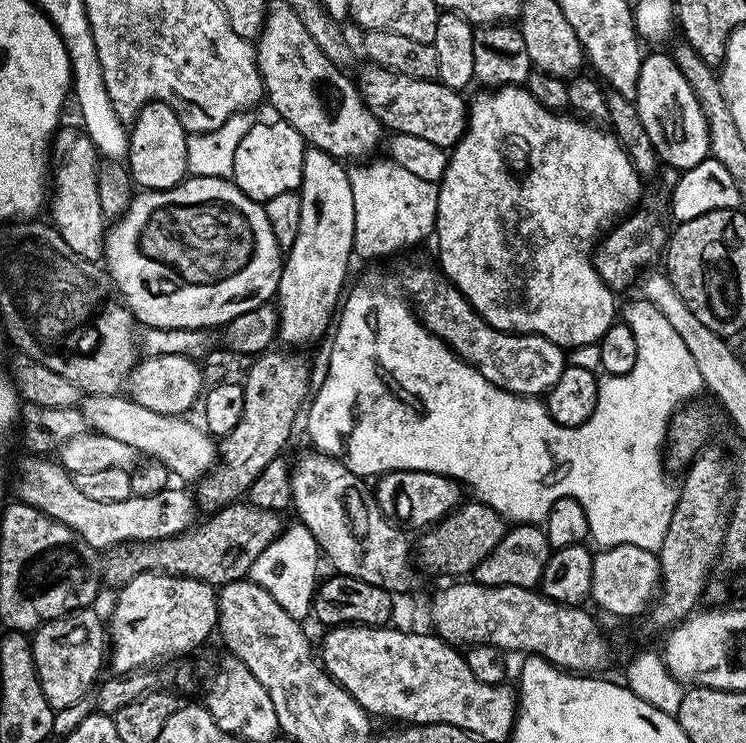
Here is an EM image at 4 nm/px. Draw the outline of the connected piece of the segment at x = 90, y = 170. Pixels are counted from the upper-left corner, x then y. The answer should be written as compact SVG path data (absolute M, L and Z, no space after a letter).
M81 135L68 148L68 169L61 174L60 189L56 192L54 226L60 231L60 236L66 242L66 246L74 250L74 254L87 260L99 261L105 255L104 225L106 225L106 219L102 203L99 202L98 153L90 136Z

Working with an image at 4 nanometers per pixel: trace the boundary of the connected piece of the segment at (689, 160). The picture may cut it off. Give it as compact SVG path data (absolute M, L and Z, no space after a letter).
M656 52L641 59L634 103L636 113L647 124L650 138L665 165L669 164L675 170L687 170L709 159L708 123L702 114L702 106L669 53L667 56L664 52Z

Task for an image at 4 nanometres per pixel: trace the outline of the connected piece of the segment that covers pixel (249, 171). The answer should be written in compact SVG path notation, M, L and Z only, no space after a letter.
M273 119L273 124L247 125L244 137L238 142L234 154L234 170L231 179L251 200L263 204L278 194L295 192L302 182L306 142L294 126L285 120Z

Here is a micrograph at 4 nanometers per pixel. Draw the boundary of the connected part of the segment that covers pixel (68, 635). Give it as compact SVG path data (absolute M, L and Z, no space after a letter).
M86 607L65 612L58 619L35 629L31 637L38 682L53 710L74 706L74 702L89 695L101 679L100 667L106 664L106 624L92 611L96 610Z

